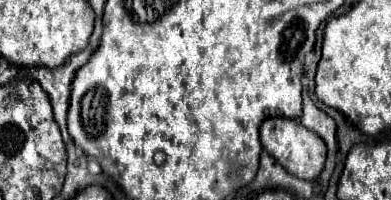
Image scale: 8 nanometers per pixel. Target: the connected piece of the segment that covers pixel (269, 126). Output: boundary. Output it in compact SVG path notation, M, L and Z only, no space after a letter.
M283 117L265 119L259 127L259 137L261 137L263 149L267 153L271 153L291 175L311 181L321 173L321 169L325 165L325 151L327 151L325 143L317 133L309 131L299 121L291 121L291 119L283 119Z

